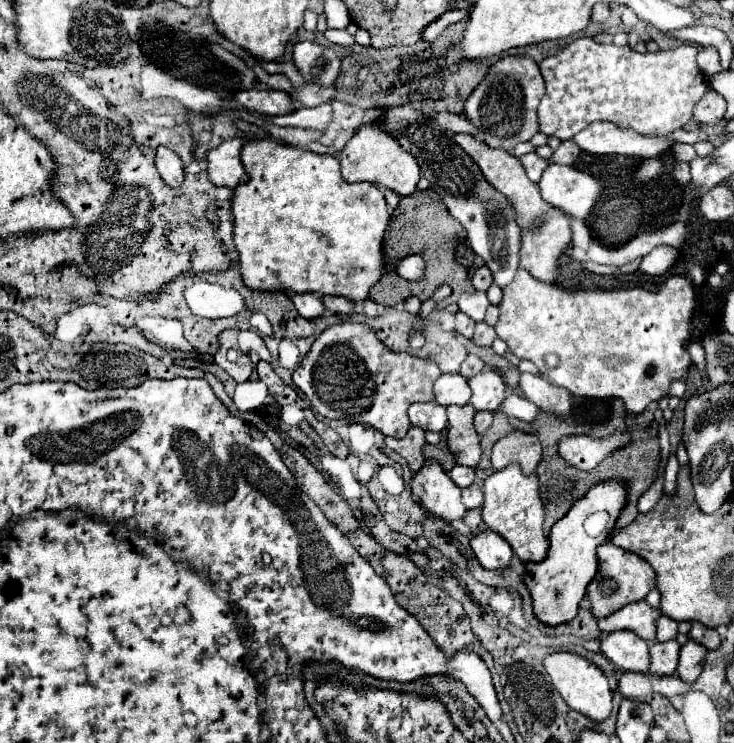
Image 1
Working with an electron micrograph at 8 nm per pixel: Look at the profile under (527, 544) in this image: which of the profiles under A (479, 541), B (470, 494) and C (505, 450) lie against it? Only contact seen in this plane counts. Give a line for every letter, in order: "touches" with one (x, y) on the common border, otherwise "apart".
A: touches (503, 539)
B: touches (484, 497)
C: touches (519, 467)

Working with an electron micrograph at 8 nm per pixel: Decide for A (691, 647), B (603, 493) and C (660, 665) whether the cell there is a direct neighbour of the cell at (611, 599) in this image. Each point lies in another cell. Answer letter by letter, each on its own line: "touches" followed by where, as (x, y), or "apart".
A: apart
B: touches (597, 567)
C: apart

